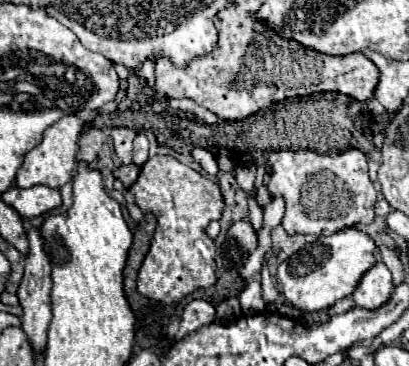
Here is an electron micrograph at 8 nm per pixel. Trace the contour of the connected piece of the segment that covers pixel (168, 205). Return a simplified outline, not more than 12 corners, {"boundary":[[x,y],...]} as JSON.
{"boundary":[[153,155],[127,189],[157,211],[137,291],[177,303],[215,285],[217,181]]}

